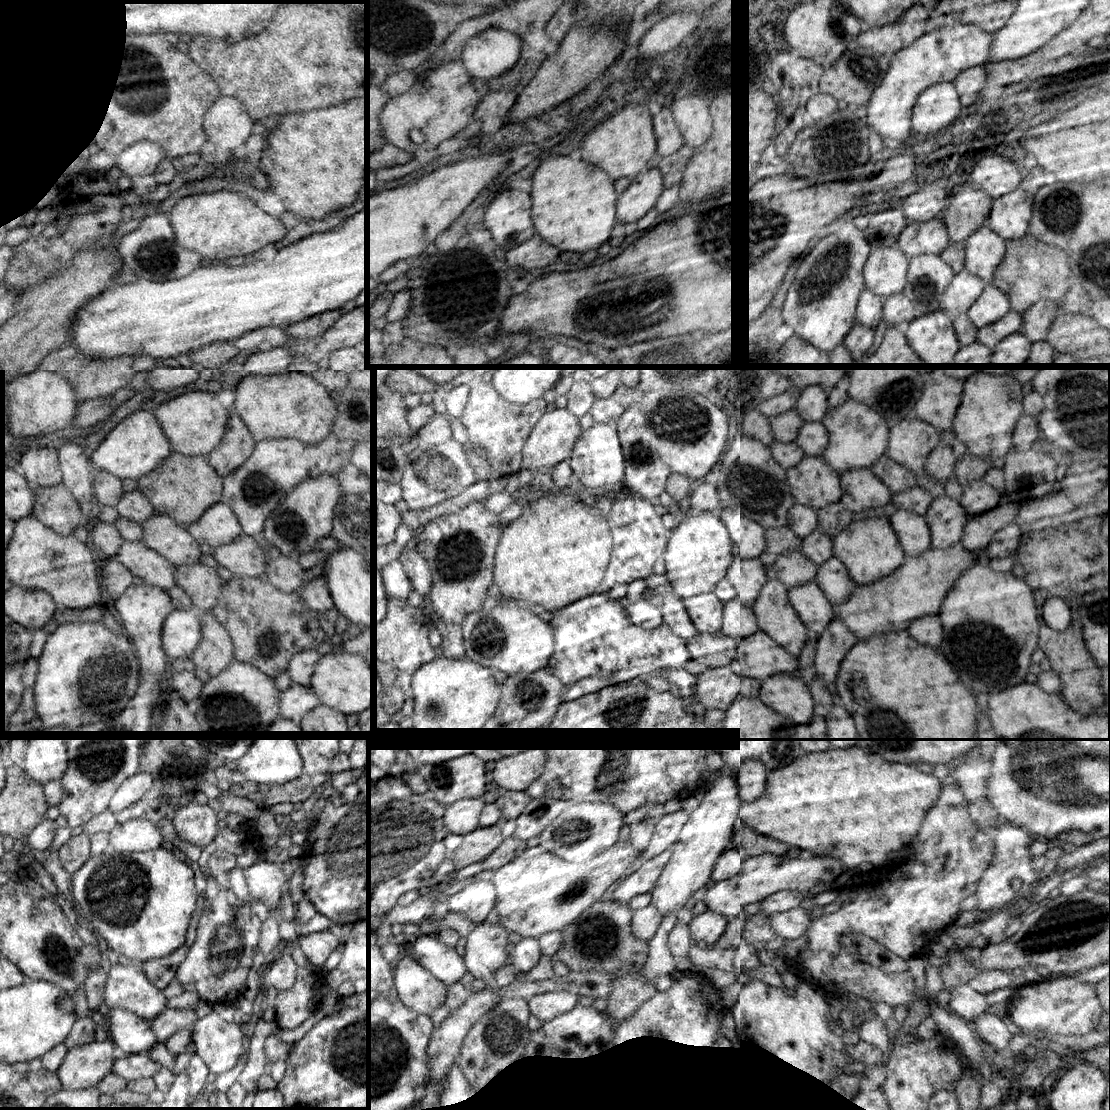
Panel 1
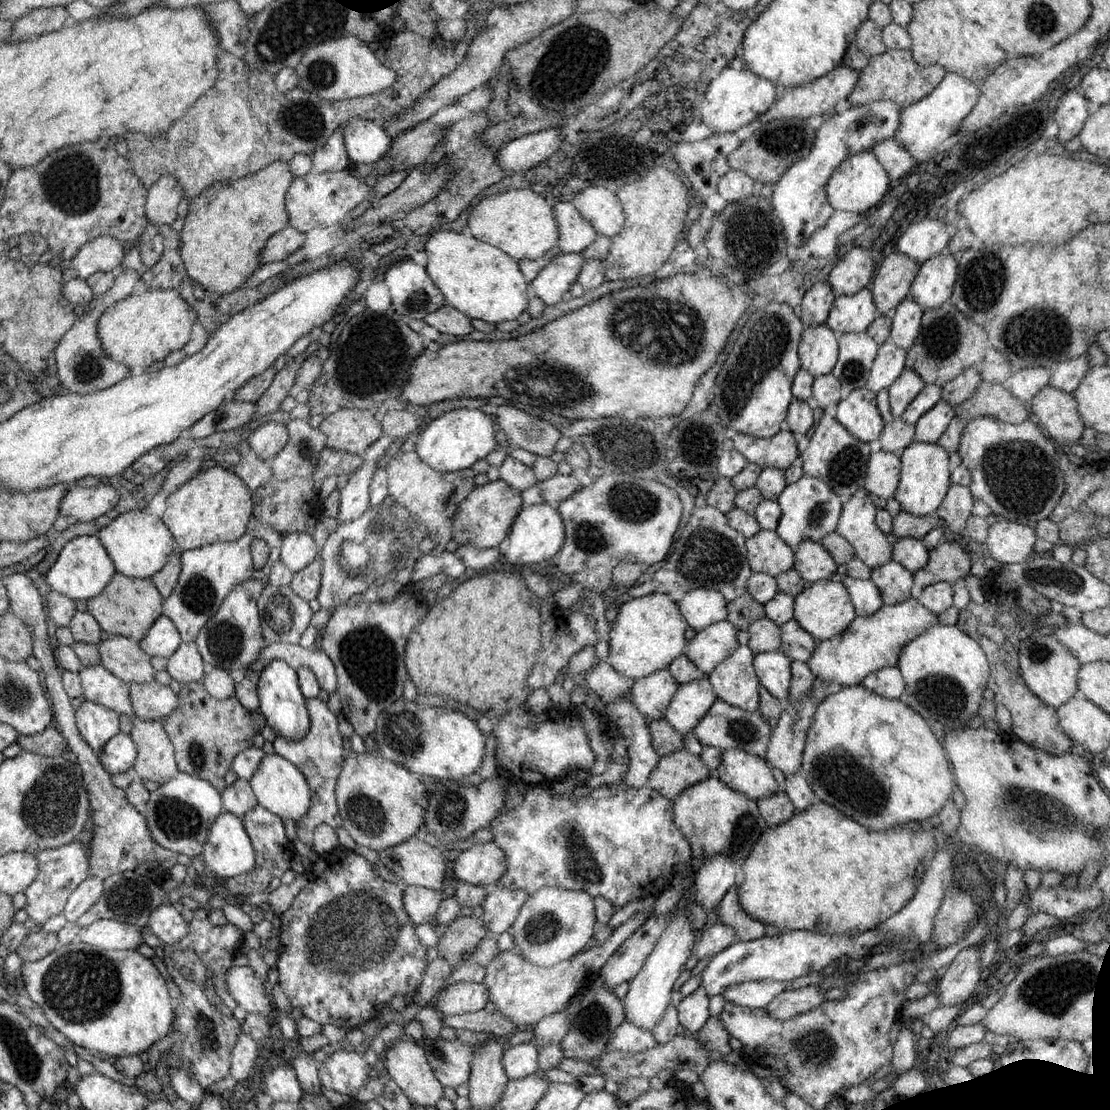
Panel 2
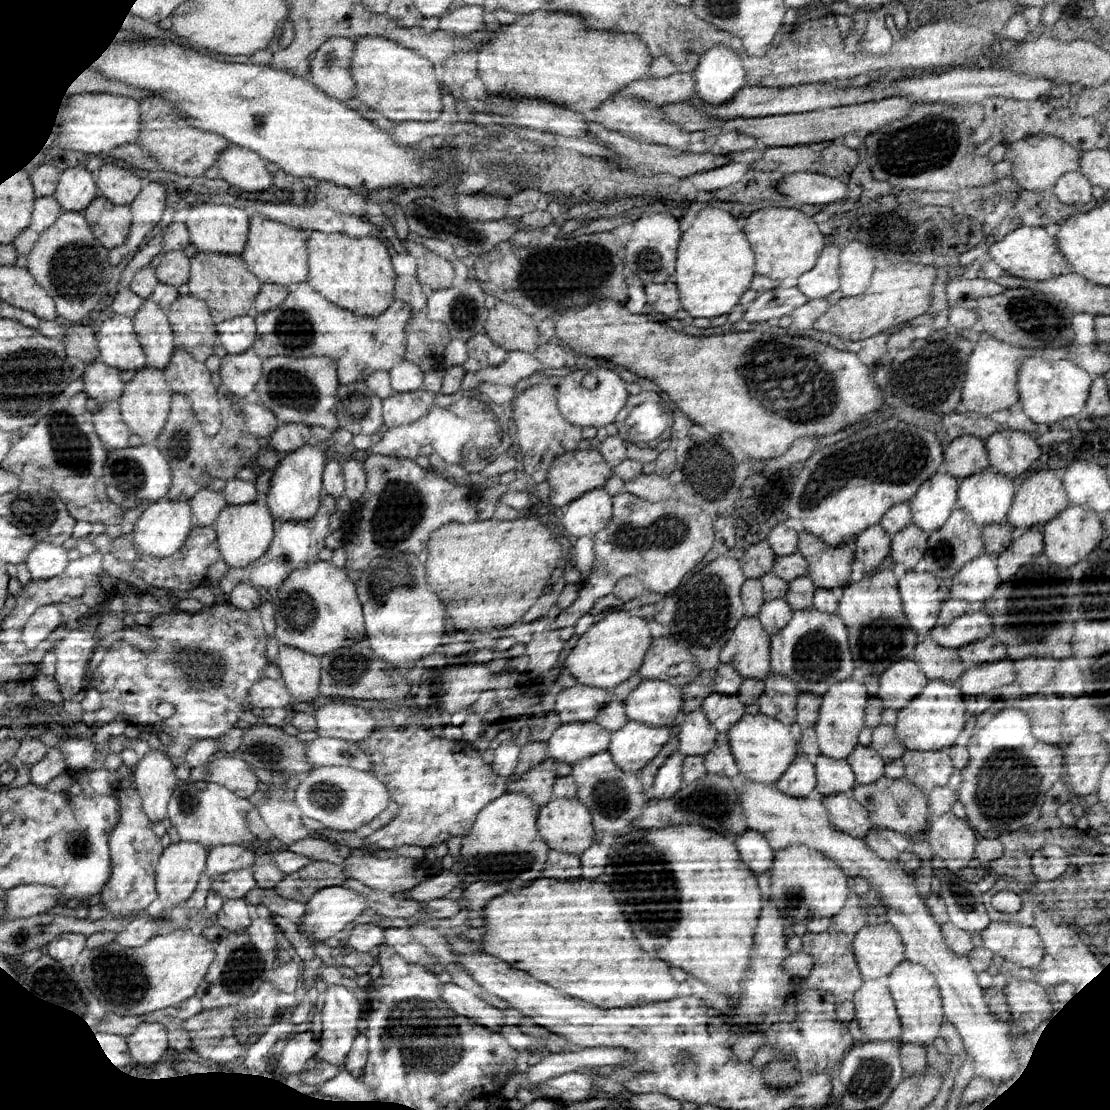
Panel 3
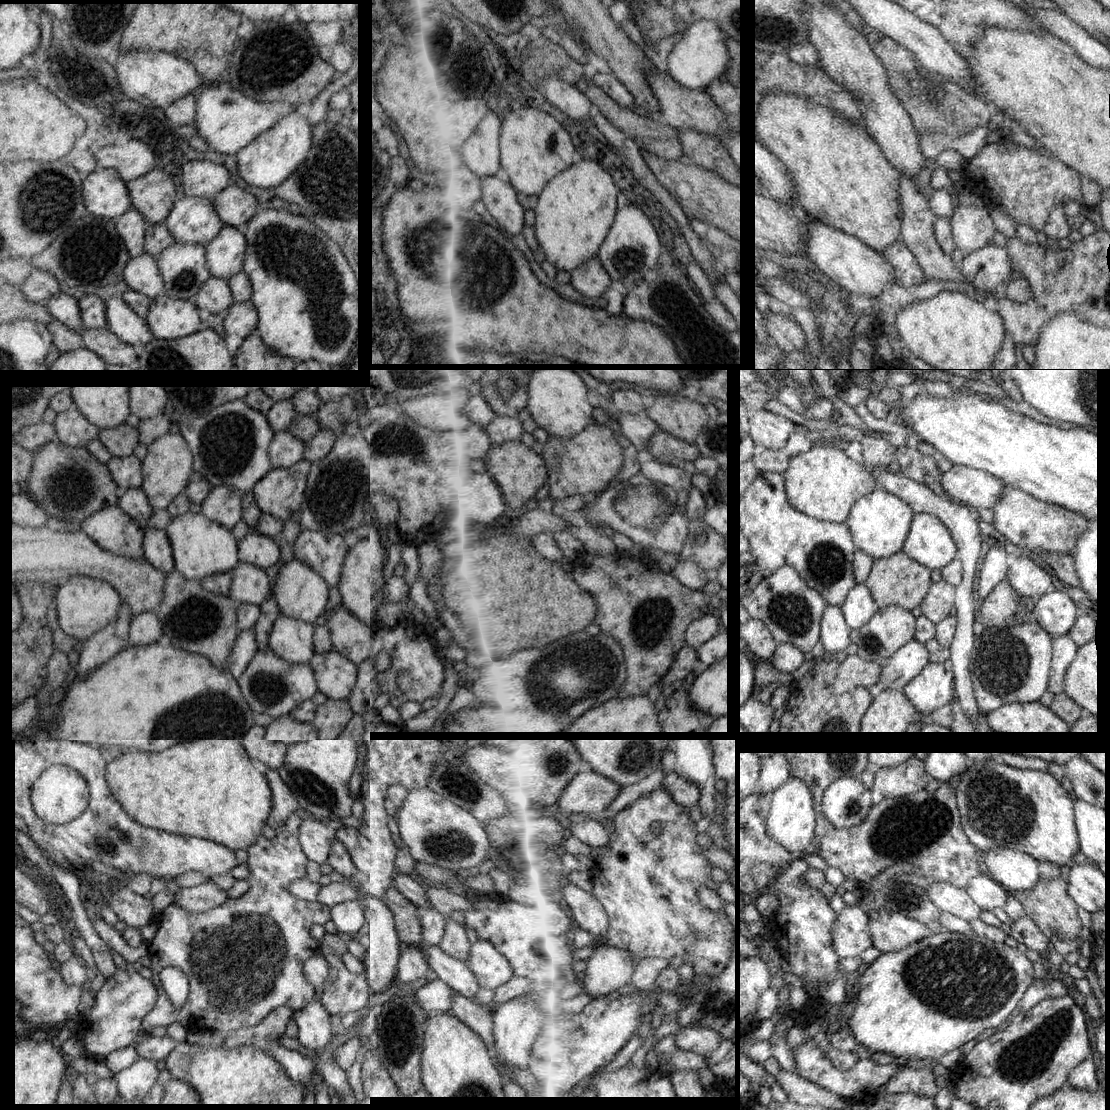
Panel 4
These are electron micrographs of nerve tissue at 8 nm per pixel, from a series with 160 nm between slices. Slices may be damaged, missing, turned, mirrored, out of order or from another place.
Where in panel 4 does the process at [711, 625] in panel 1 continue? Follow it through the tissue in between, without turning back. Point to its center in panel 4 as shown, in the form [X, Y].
[348, 636]

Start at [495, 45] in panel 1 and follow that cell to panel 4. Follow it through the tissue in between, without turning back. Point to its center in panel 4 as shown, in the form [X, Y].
[701, 56]

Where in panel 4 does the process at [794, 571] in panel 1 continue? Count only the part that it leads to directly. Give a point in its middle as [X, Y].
[248, 585]

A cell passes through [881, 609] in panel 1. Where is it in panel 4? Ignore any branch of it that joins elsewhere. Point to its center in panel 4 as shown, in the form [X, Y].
[33, 556]

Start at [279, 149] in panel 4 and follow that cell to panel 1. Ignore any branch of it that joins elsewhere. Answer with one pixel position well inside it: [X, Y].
[939, 56]

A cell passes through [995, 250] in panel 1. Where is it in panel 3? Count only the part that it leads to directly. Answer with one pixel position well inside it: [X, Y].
[1026, 546]

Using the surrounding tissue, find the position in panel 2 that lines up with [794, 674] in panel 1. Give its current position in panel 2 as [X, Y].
[754, 741]

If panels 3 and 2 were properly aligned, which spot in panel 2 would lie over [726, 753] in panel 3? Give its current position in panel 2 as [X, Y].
[812, 632]

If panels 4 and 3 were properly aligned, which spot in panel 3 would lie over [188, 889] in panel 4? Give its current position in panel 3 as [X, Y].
[509, 1027]

